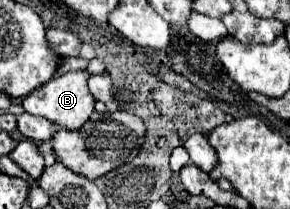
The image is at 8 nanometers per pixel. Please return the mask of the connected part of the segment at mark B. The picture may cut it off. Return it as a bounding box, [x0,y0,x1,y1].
[21,71,95,131]

